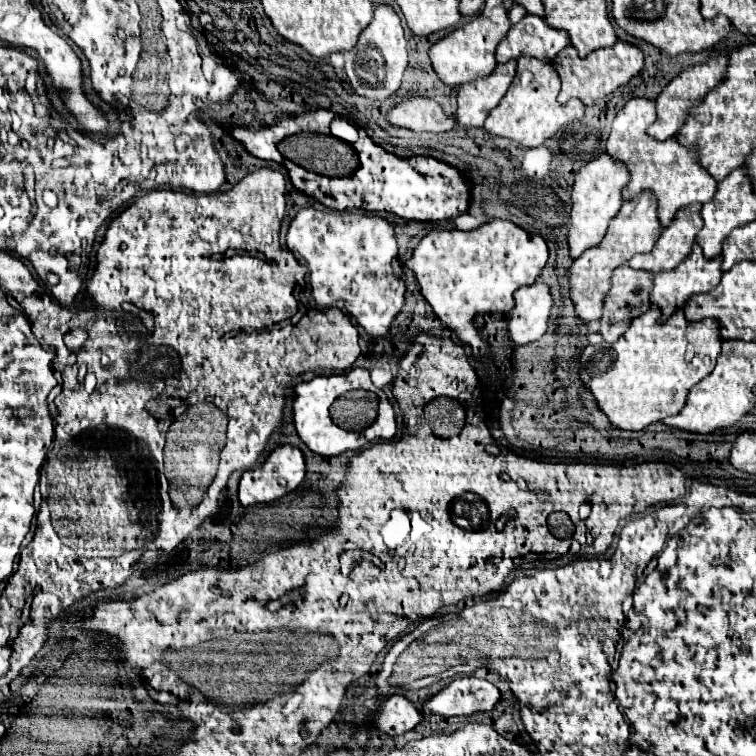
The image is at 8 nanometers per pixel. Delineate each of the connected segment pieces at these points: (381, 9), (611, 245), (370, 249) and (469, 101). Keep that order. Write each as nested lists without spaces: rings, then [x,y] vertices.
[[[376,6],[374,18],[368,24],[366,30],[362,30],[358,44],[354,50],[344,54],[346,58],[346,74],[350,80],[352,90],[358,96],[370,98],[370,100],[386,100],[392,96],[402,82],[402,74],[408,66],[408,52],[406,52],[406,38],[404,30],[400,26],[398,14],[390,6]]]
[[[642,192],[638,198],[634,198],[632,202],[626,202],[620,212],[616,214],[616,218],[610,222],[608,232],[604,236],[604,240],[594,246],[588,248],[568,270],[568,280],[570,280],[570,298],[574,302],[574,310],[580,322],[588,324],[592,320],[598,320],[602,314],[602,300],[606,296],[606,292],[610,290],[610,276],[612,270],[622,266],[624,262],[628,262],[634,254],[646,254],[652,250],[654,242],[660,236],[660,222],[656,216],[656,202],[654,196],[648,192]]]
[[[304,208],[290,224],[286,246],[308,266],[312,296],[318,306],[346,310],[372,336],[386,336],[390,332],[392,320],[404,306],[406,290],[404,280],[392,272],[398,246],[390,222],[378,216],[366,216],[358,210],[336,214]]]
[[[516,60],[498,64],[494,72],[478,82],[468,82],[458,92],[458,114],[456,120],[462,126],[482,126],[492,108],[498,106],[500,98],[508,92],[516,76]]]

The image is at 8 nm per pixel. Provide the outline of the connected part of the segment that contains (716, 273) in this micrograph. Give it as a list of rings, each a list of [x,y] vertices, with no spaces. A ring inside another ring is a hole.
[[[694,244],[694,246],[692,246],[692,252],[686,256],[686,260],[680,262],[676,268],[654,274],[654,286],[652,286],[652,290],[650,290],[650,302],[662,310],[662,320],[666,320],[668,316],[672,316],[678,308],[682,308],[684,302],[686,302],[690,296],[708,292],[708,290],[712,290],[714,286],[718,286],[720,276],[722,276],[720,264],[722,264],[722,258],[706,260],[706,258],[702,256],[702,248],[700,248],[698,244]]]

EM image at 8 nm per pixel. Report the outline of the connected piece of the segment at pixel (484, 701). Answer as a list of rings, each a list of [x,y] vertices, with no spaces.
[[[462,676],[454,680],[448,688],[440,690],[428,702],[422,704],[422,714],[442,714],[442,716],[472,716],[474,712],[490,712],[502,700],[500,690],[488,682],[474,676]]]

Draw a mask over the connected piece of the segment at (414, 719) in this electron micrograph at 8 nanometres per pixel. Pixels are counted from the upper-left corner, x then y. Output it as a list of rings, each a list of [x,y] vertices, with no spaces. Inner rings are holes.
[[[396,694],[382,704],[378,720],[374,722],[380,732],[386,732],[390,736],[400,736],[414,730],[422,722],[422,714],[410,700]]]

